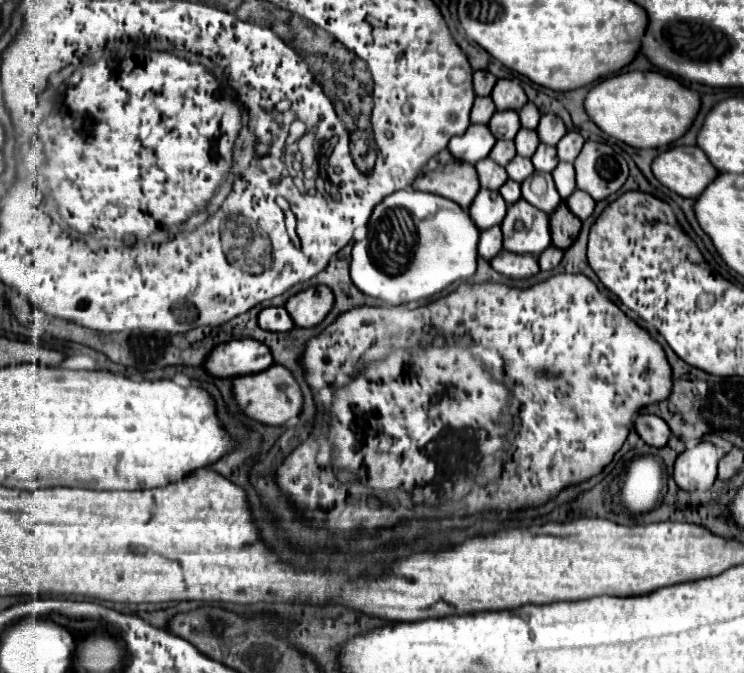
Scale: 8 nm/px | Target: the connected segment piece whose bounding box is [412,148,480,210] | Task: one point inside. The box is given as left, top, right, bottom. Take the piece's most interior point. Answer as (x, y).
(444, 175)

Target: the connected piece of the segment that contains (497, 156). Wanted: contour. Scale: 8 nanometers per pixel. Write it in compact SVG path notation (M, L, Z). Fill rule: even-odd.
M498 140L490 152L490 158L494 162L498 162L500 166L506 166L512 158L516 156L516 148L514 148L514 140Z

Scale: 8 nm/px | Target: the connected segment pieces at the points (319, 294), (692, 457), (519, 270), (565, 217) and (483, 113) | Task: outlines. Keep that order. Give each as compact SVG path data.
M316 286L316 288L306 288L294 296L288 298L286 310L292 316L296 326L316 326L324 316L332 310L334 304L334 294L330 292L328 286Z
M700 442L692 450L684 450L674 464L674 480L686 490L708 490L716 480L718 450L712 442Z
M502 250L498 256L494 256L490 260L490 264L496 272L500 272L512 280L534 276L540 270L536 256L520 256L520 254L508 252L508 250Z
M562 202L556 212L550 214L550 232L552 232L552 244L566 250L580 232L580 218L572 216L570 208L566 208L566 202Z
M478 96L474 100L474 106L472 106L472 124L488 124L488 120L492 118L492 114L496 112L496 106L492 104L492 98L490 96Z

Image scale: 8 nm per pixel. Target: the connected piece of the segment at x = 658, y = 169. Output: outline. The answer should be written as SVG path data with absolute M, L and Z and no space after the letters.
M674 146L660 154L652 164L654 176L680 196L696 198L712 180L718 170L698 146Z

